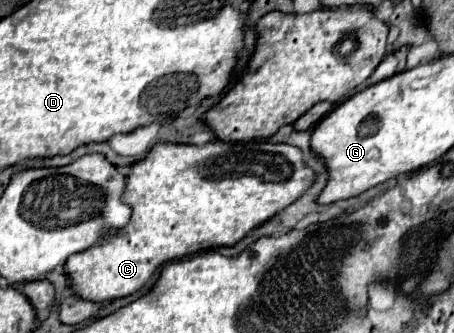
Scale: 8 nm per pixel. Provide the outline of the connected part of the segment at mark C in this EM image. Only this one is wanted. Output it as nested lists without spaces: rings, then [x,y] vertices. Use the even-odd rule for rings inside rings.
[[[212,140],[204,146],[182,146],[182,144],[154,144],[148,154],[132,164],[132,170],[126,174],[126,190],[124,190],[124,200],[128,202],[128,206],[132,206],[132,218],[128,220],[128,226],[124,226],[124,230],[116,230],[116,234],[108,234],[108,238],[104,238],[104,242],[98,242],[98,246],[94,246],[92,250],[84,250],[84,254],[74,254],[72,258],[68,258],[68,262],[64,262],[64,274],[70,278],[70,288],[76,296],[88,300],[88,302],[104,302],[104,300],[114,300],[114,298],[124,298],[130,296],[134,292],[138,292],[154,274],[154,270],[158,270],[160,266],[172,262],[172,260],[180,260],[188,254],[196,254],[198,250],[208,250],[208,248],[218,248],[218,246],[234,246],[238,240],[242,240],[252,228],[264,224],[266,220],[270,220],[272,216],[276,216],[280,210],[284,210],[286,206],[290,206],[294,200],[298,200],[308,186],[314,182],[314,172],[304,166],[302,162],[302,152],[296,146],[288,146],[288,144],[272,144],[272,142],[220,142],[220,140]]]

